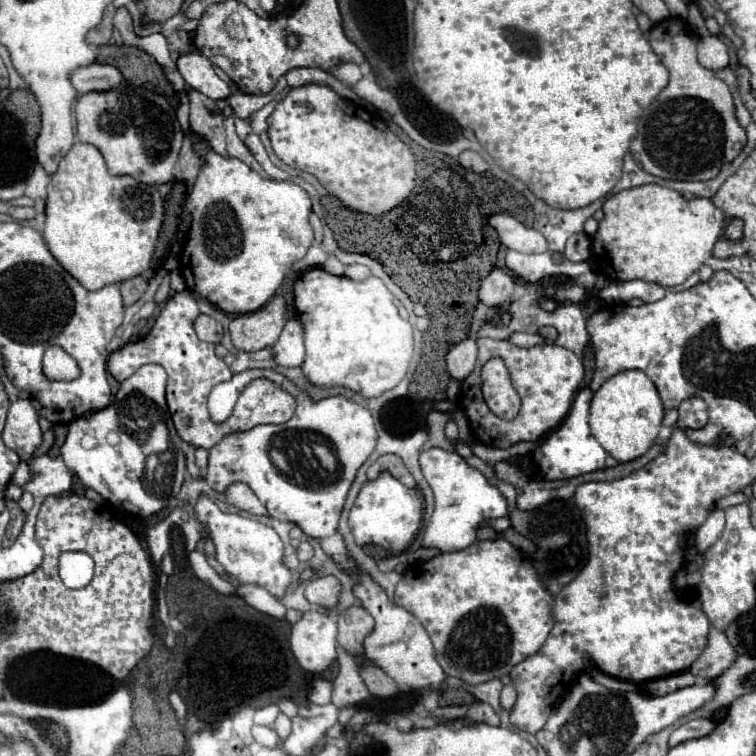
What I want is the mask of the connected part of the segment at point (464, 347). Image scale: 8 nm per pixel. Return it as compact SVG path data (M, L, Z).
M473 338L455 344L447 354L447 370L451 378L465 380L473 370L475 360L477 360L477 342Z

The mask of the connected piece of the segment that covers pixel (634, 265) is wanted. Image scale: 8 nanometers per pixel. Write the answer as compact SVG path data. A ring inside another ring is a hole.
M647 184L639 188L629 188L607 198L603 204L603 220L595 242L603 246L609 254L615 276L619 280L647 280L661 286L679 286L693 272L697 272L705 260L711 256L713 244L719 238L739 240L743 222L725 222L725 212L721 212L707 198L685 198L679 192Z

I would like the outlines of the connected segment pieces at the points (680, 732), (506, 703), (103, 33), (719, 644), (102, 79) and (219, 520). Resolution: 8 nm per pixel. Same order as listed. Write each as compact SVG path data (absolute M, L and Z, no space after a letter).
M695 718L695 720L689 720L685 724L681 724L679 728L673 730L673 734L669 736L669 744L671 746L677 746L685 740L693 740L693 738L701 738L701 736L707 736L711 730L715 728L713 720L707 720L707 718Z
M509 684L509 686L503 686L503 692L501 692L501 708L503 710L511 710L513 708L513 704L515 704L515 698L517 698L517 694L515 694L515 688Z
M109 6L105 10L105 16L103 16L101 24L87 34L89 44L93 44L93 46L109 44L109 38L111 38L111 32L113 32L113 14L115 14L115 6Z
M711 626L709 644L705 652L693 662L693 668L689 668L689 672L693 676L699 676L701 680L713 680L723 670L727 670L733 664L733 660L735 660L735 650L729 644L727 636Z
M91 64L85 68L77 68L71 74L71 82L79 94L85 92L109 92L109 88L117 88L117 84L123 84L125 78L121 76L121 70L109 66L109 64Z
M207 496L199 498L195 506L195 518L207 526L205 536L213 540L217 562L231 578L235 578L241 586L255 584L267 588L275 598L285 596L285 590L291 584L293 574L283 562L283 542L271 526L243 514L221 512L217 504Z

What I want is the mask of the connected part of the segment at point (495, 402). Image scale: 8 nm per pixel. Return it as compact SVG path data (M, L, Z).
M499 358L489 360L483 366L481 378L483 378L483 396L485 396L489 410L505 420L515 418L521 402L511 384L509 372L507 372L503 360L499 360Z

